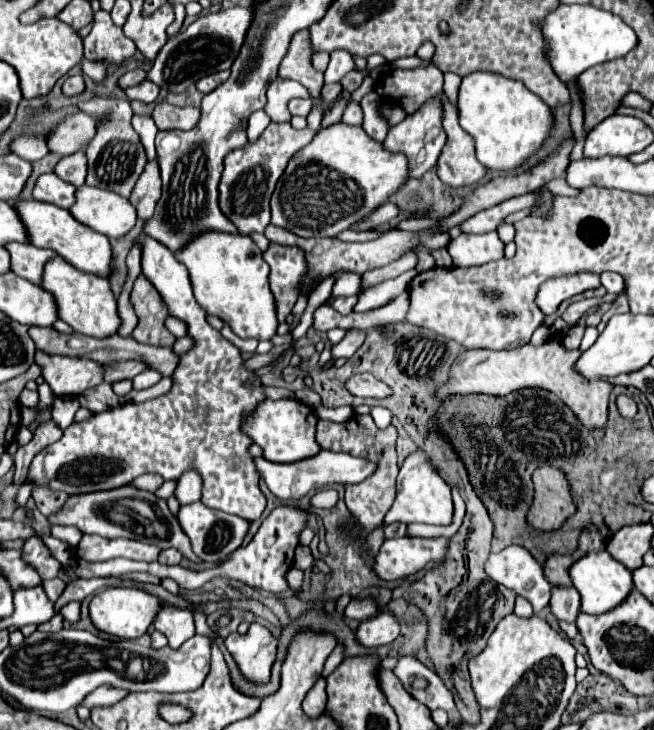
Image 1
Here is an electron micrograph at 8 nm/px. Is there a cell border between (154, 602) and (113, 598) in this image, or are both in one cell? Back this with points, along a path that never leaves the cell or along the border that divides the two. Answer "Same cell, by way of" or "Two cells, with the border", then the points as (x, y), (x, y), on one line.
Same cell, by way of (134, 599)

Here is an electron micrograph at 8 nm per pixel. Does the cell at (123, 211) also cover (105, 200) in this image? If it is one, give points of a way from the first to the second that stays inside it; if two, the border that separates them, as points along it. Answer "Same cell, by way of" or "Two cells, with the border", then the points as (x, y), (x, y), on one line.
Same cell, by way of (121, 209)

